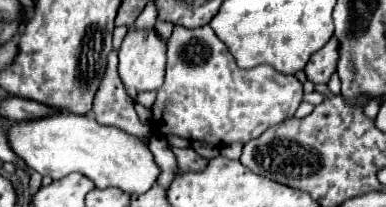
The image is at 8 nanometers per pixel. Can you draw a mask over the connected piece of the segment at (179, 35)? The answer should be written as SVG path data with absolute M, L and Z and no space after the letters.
M175 26L173 34L167 38L167 70L165 70L165 82L157 90L157 100L151 108L153 112L153 132L167 136L177 134L181 138L187 138L191 142L201 140L209 144L233 144L233 142L249 142L257 136L261 136L267 128L275 126L277 122L283 122L291 118L297 110L297 106L303 100L303 84L295 76L285 76L275 72L271 66L257 66L243 70L235 64L231 52L227 46L215 36L213 28L201 26L201 28L183 28Z

